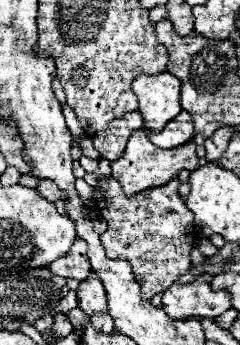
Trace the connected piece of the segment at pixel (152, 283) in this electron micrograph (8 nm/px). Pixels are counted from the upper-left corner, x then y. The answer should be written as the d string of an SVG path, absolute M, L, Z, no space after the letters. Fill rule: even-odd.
M99 178L99 184L93 186L93 200L95 200L97 214L107 222L107 230L101 234L101 244L105 246L109 258L127 260L131 264L135 278L141 280L145 300L169 288L169 284L173 284L177 276L181 276L181 272L189 272L191 250L199 242L199 232L193 222L193 212L189 212L185 200L179 196L179 186L181 182L173 178L169 184L139 192L137 196L125 196L121 184L115 178Z

